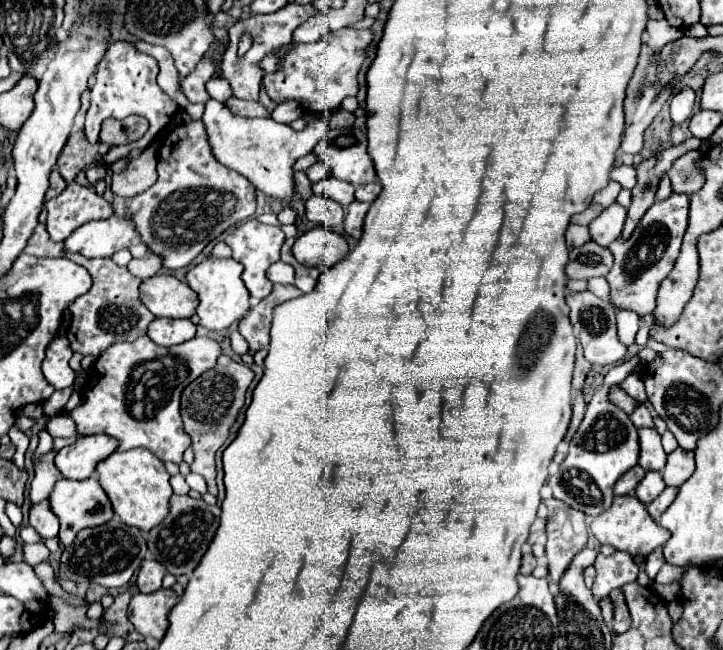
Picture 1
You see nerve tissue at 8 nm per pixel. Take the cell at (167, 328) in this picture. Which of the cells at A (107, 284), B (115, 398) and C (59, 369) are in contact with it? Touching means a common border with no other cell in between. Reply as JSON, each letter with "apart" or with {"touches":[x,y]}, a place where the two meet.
{"A":{"touches":[148,325]},"B":{"touches":[168,346]},"C":"apart"}

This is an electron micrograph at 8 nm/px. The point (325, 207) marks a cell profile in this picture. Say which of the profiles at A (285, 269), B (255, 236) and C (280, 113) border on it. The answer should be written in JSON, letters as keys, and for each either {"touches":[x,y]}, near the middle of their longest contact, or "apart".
{"A":"apart","B":"apart","C":"apart"}

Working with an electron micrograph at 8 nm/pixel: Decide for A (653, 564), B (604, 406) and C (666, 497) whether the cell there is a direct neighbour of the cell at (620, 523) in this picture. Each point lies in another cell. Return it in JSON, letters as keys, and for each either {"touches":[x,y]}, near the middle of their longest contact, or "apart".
{"A":{"touches":[652,551]},"B":{"touches":[607,508]},"C":{"touches":[651,515]}}

